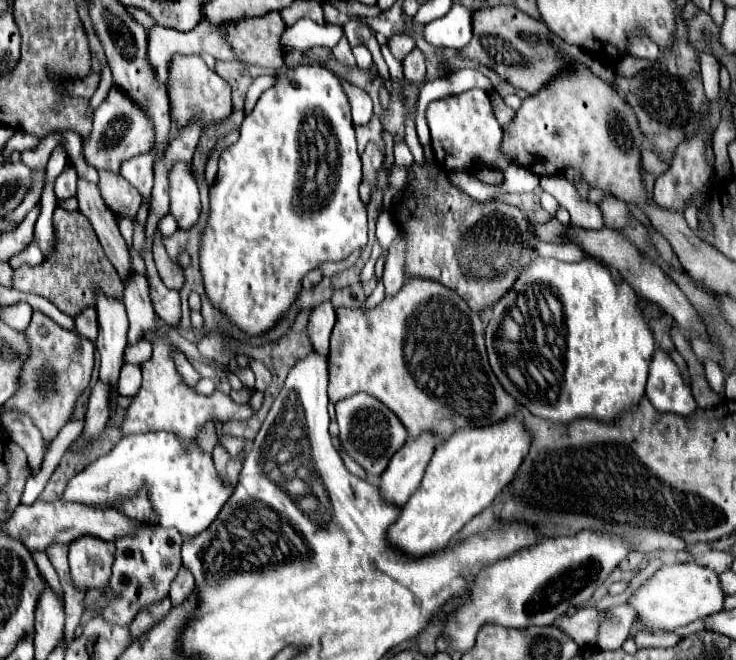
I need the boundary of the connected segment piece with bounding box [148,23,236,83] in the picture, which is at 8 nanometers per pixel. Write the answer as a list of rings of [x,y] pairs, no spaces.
[[[198,23],[198,27],[194,27],[192,31],[186,31],[186,33],[180,33],[176,29],[168,29],[168,27],[162,27],[162,25],[156,25],[154,29],[150,29],[148,33],[148,59],[150,63],[154,65],[156,73],[158,73],[158,79],[162,83],[168,81],[168,63],[172,59],[172,55],[176,53],[182,53],[182,55],[200,55],[202,51],[210,53],[212,57],[216,59],[222,59],[222,61],[236,61],[230,45],[226,43],[224,39],[224,33],[220,29],[220,25],[210,25],[210,23]]]

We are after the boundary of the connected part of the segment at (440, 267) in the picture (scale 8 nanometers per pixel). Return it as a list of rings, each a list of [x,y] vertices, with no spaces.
[[[426,161],[426,167],[418,167],[416,163],[412,167],[416,183],[394,207],[394,217],[408,239],[406,279],[424,277],[444,283],[468,299],[472,311],[482,311],[486,303],[496,303],[532,261],[534,251],[524,241],[532,237],[530,223],[512,205],[470,199],[452,187],[432,161]]]

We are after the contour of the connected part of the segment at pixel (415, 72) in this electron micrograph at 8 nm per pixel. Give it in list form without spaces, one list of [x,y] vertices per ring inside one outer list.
[[[412,51],[410,55],[406,55],[402,61],[402,69],[404,69],[404,77],[408,77],[408,81],[420,83],[426,75],[426,63],[424,63],[422,51]]]

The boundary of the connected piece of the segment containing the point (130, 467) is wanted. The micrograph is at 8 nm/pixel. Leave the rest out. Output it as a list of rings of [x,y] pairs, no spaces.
[[[158,431],[122,437],[108,455],[86,465],[68,481],[62,499],[102,509],[116,499],[132,499],[142,485],[150,491],[150,501],[158,511],[160,525],[176,527],[182,535],[198,535],[204,531],[230,497],[228,485],[214,469],[212,455],[204,455],[198,443],[192,443],[186,451],[172,433]]]

